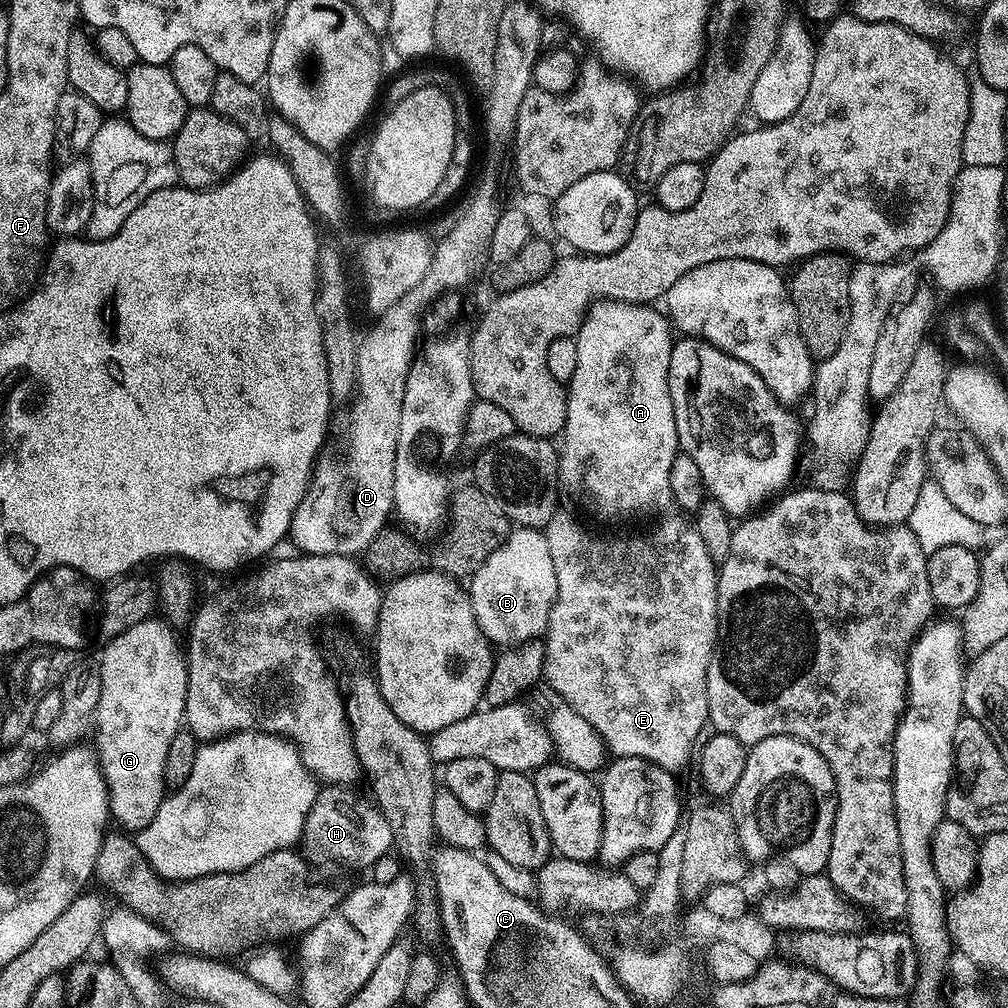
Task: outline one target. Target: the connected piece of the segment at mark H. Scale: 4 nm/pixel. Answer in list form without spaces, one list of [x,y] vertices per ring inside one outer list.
[[[324,786],[317,791],[314,806],[304,823],[304,835],[298,844],[309,864],[345,864],[348,868],[371,869],[378,858],[393,851],[390,822],[381,814],[375,803],[363,800],[348,786]]]

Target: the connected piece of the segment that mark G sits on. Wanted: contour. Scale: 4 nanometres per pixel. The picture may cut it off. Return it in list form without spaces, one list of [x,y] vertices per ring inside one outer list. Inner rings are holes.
[[[147,618],[137,625],[126,630],[125,633],[118,635],[112,641],[103,645],[104,653],[98,659],[98,667],[100,677],[102,678],[102,698],[98,698],[98,710],[94,721],[94,737],[96,736],[96,744],[94,743],[94,751],[100,766],[100,772],[104,776],[104,781],[108,784],[108,807],[110,816],[113,821],[116,820],[121,824],[124,830],[139,830],[145,828],[146,825],[154,818],[154,814],[158,814],[158,806],[164,801],[166,795],[166,785],[164,783],[164,771],[166,770],[166,753],[170,742],[174,739],[174,734],[178,734],[182,730],[185,723],[184,707],[186,706],[186,694],[188,693],[188,661],[186,659],[185,649],[176,641],[177,633],[171,624],[163,619]]]

